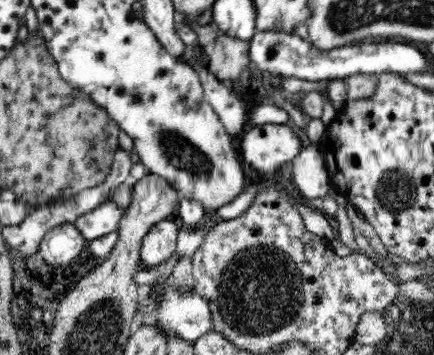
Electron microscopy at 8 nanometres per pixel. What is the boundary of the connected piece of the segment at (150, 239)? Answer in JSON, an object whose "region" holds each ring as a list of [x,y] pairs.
{"region":[[[170,220],[159,221],[146,233],[142,239],[140,259],[145,266],[160,264],[168,266],[168,260],[176,252],[177,224]]]}

